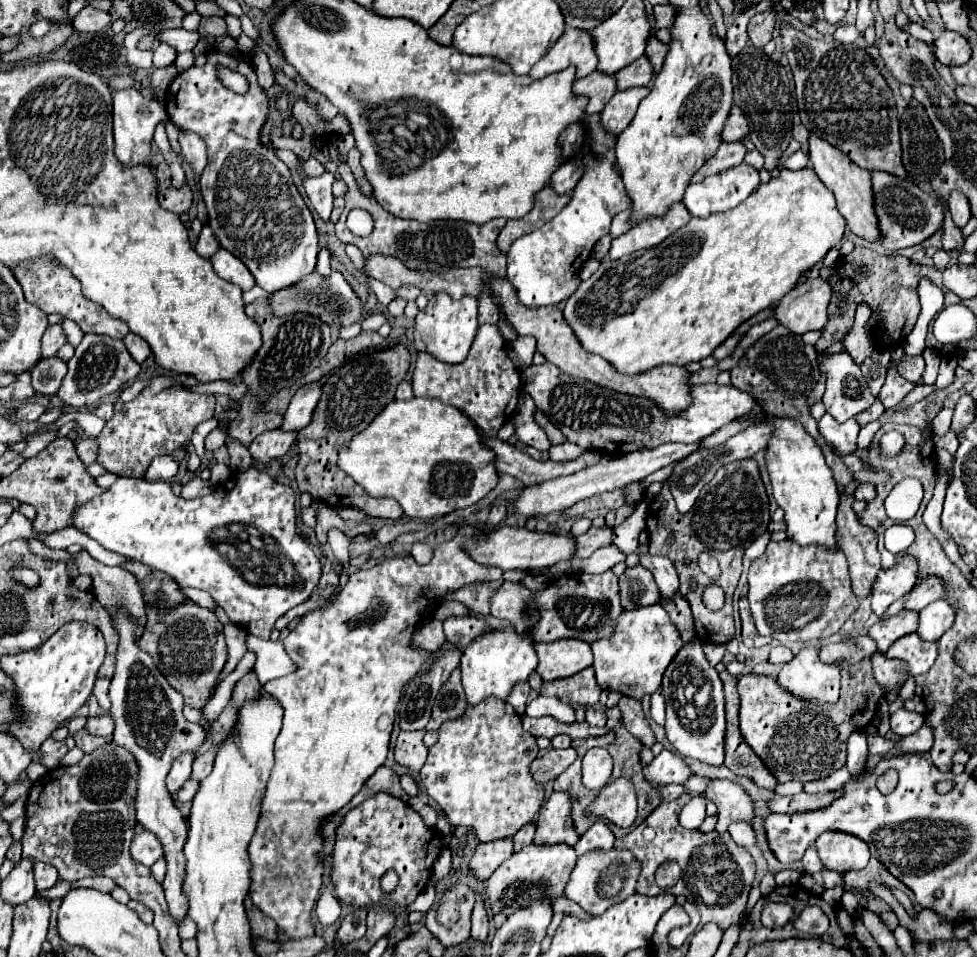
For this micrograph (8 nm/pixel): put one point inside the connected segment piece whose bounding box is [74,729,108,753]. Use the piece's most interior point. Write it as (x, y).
(88, 743)

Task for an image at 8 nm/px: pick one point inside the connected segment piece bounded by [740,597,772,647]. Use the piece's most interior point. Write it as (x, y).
(751, 637)

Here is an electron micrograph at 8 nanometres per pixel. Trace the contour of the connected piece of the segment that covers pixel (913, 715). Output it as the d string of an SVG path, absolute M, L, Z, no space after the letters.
M898 709L896 713L890 715L890 727L892 727L892 731L894 731L896 735L900 735L900 737L916 733L922 725L924 725L924 715L916 713L916 711Z

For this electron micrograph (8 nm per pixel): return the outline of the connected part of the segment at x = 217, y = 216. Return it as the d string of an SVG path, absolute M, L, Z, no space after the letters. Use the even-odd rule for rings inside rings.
M216 47L208 49L206 57L208 61L204 67L192 66L170 83L166 93L166 101L168 101L166 113L176 127L180 127L182 131L192 131L200 135L206 143L208 165L200 177L200 193L206 203L208 223L214 231L214 237L224 249L228 249L232 255L236 255L240 261L246 263L256 283L266 293L272 293L300 281L304 275L308 275L314 269L316 255L318 255L318 231L316 231L310 209L306 207L302 195L298 193L298 187L292 181L290 169L278 159L274 149L264 145L260 139L262 127L268 121L270 97L258 85L256 71L254 71L254 65L250 63L250 57L246 57L244 53L230 55L224 51L218 51ZM216 63L224 63L226 67L246 75L250 79L250 91L246 95L236 95L234 91L226 89L216 77L216 69L214 69Z

